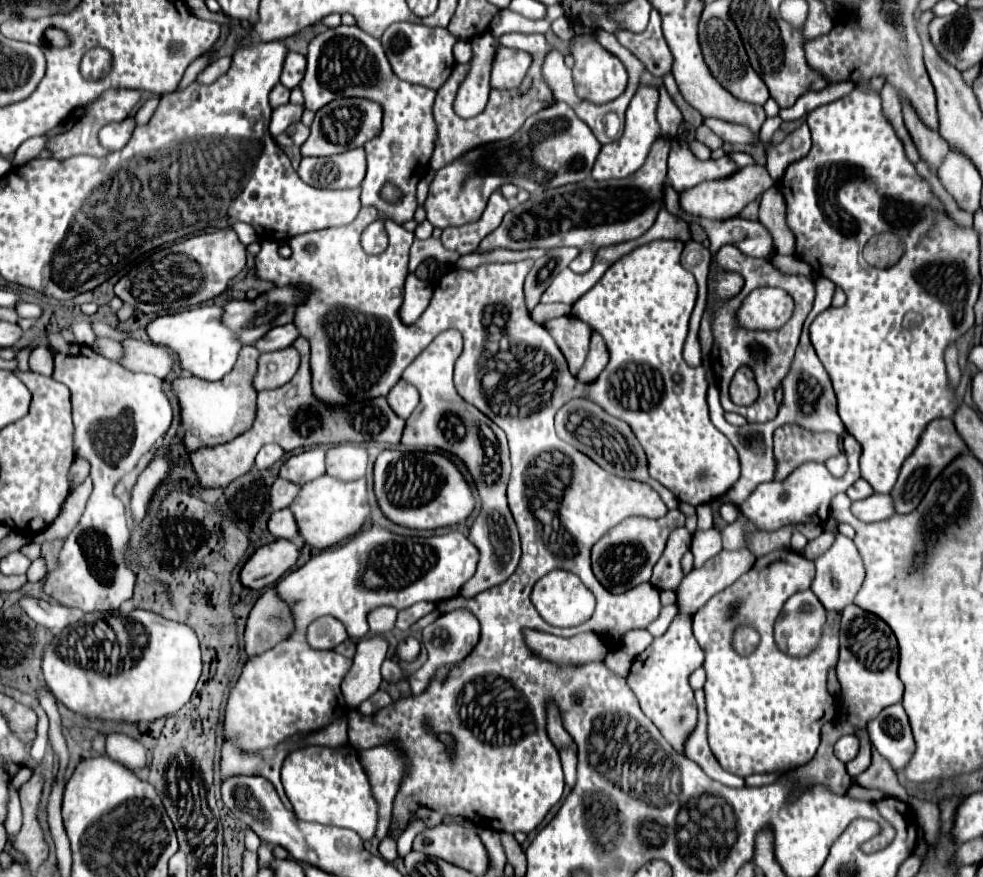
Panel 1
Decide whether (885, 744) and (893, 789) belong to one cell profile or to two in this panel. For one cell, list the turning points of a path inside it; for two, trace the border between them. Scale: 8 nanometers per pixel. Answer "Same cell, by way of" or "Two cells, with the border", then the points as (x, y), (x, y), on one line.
Two cells, with the border (872, 748), (875, 748), (891, 764), (891, 767), (893, 767), (893, 769), (896, 772), (900, 773)

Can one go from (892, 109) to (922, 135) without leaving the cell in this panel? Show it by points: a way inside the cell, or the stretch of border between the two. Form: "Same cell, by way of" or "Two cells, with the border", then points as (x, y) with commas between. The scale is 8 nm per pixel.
Two cells, with the border (902, 98), (904, 124), (915, 142), (920, 160)

